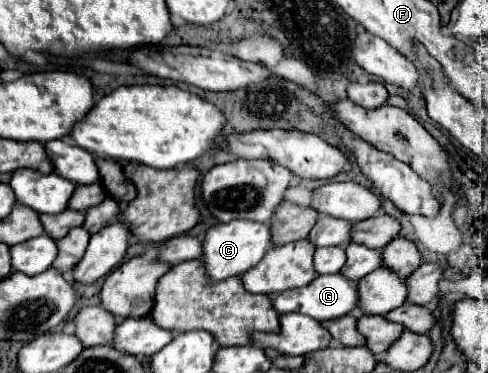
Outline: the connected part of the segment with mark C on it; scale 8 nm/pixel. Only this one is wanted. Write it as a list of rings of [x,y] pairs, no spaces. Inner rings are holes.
[[[236,219],[230,223],[220,223],[208,229],[204,239],[204,267],[210,279],[224,281],[228,277],[236,277],[258,265],[264,255],[272,249],[272,227],[268,223]]]

